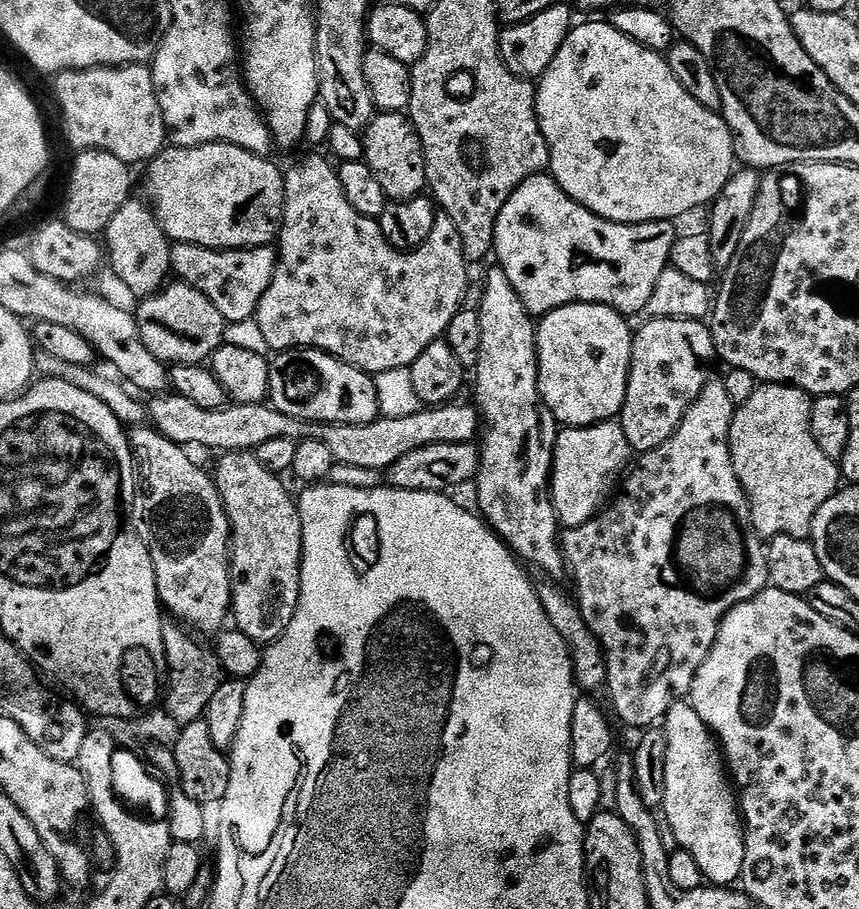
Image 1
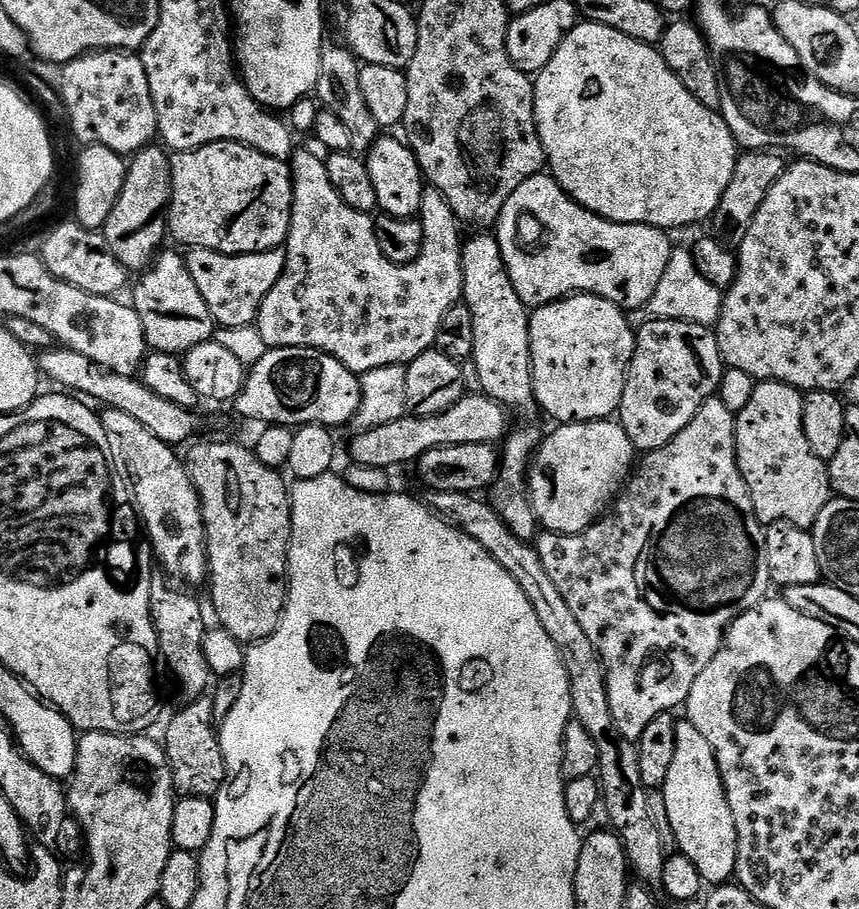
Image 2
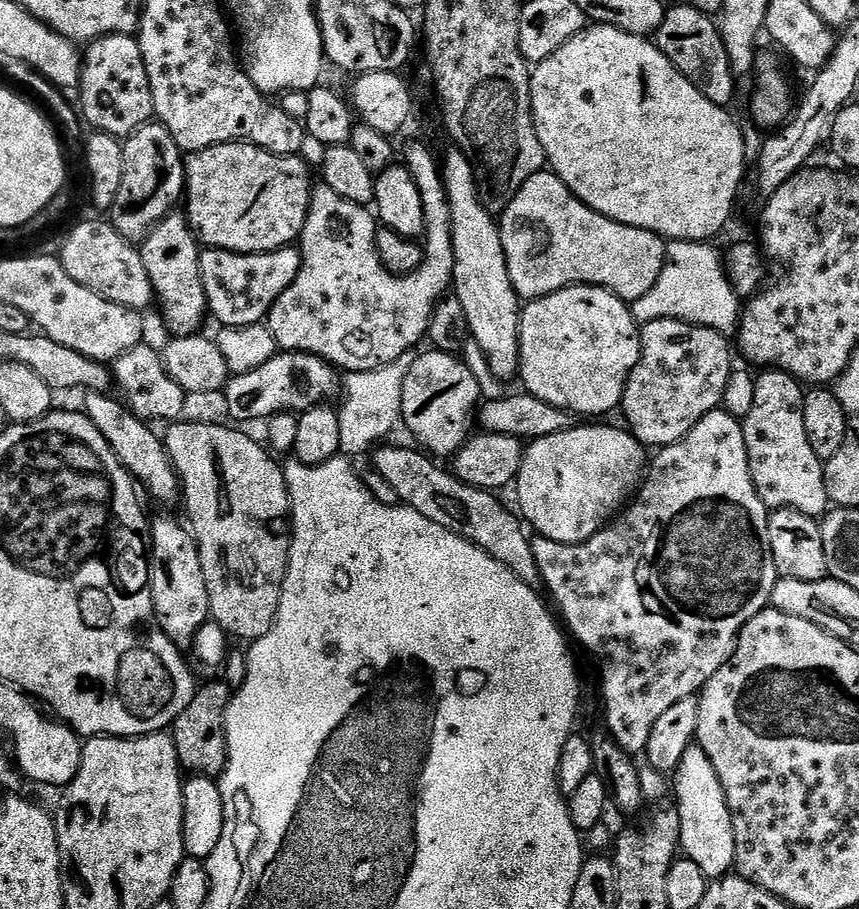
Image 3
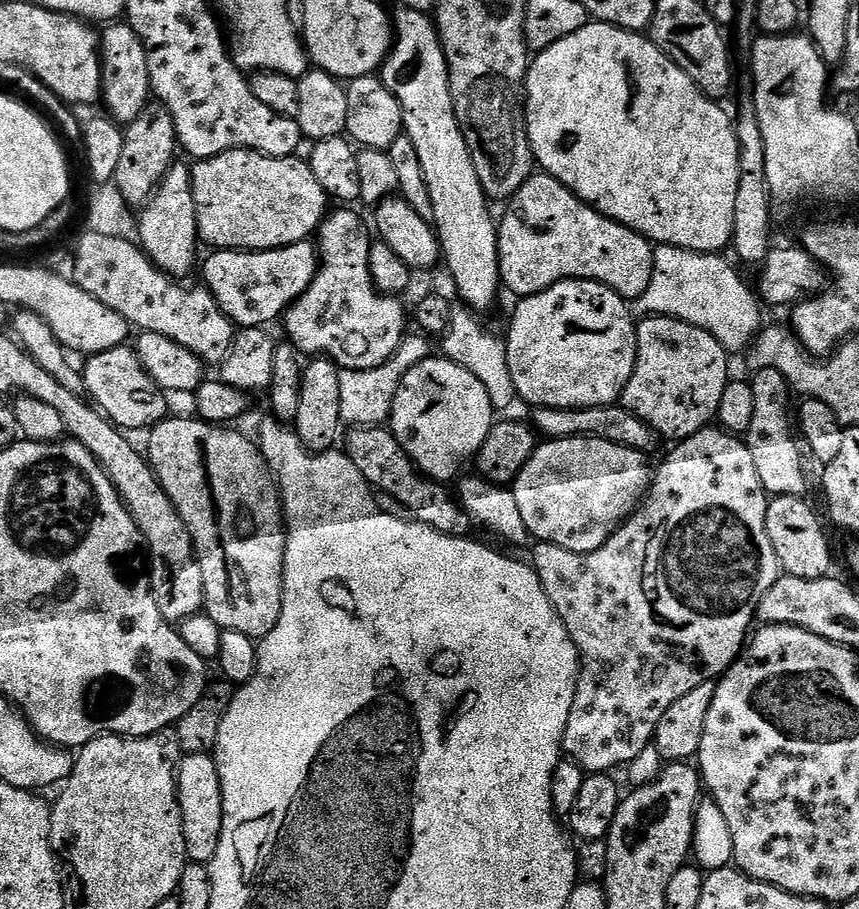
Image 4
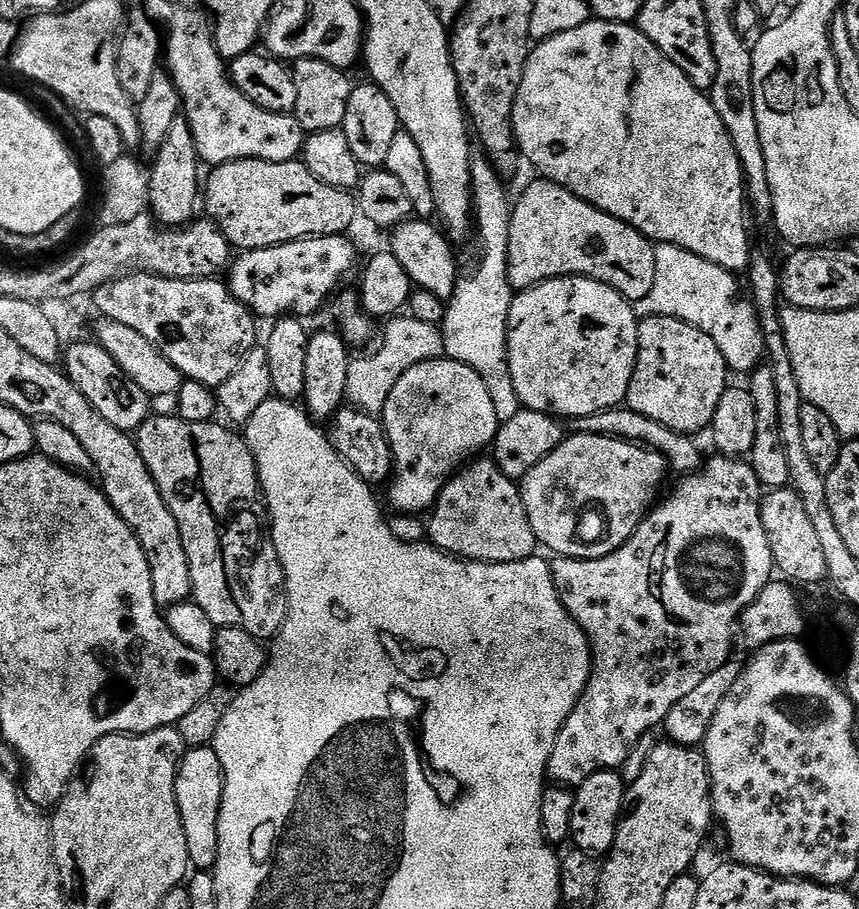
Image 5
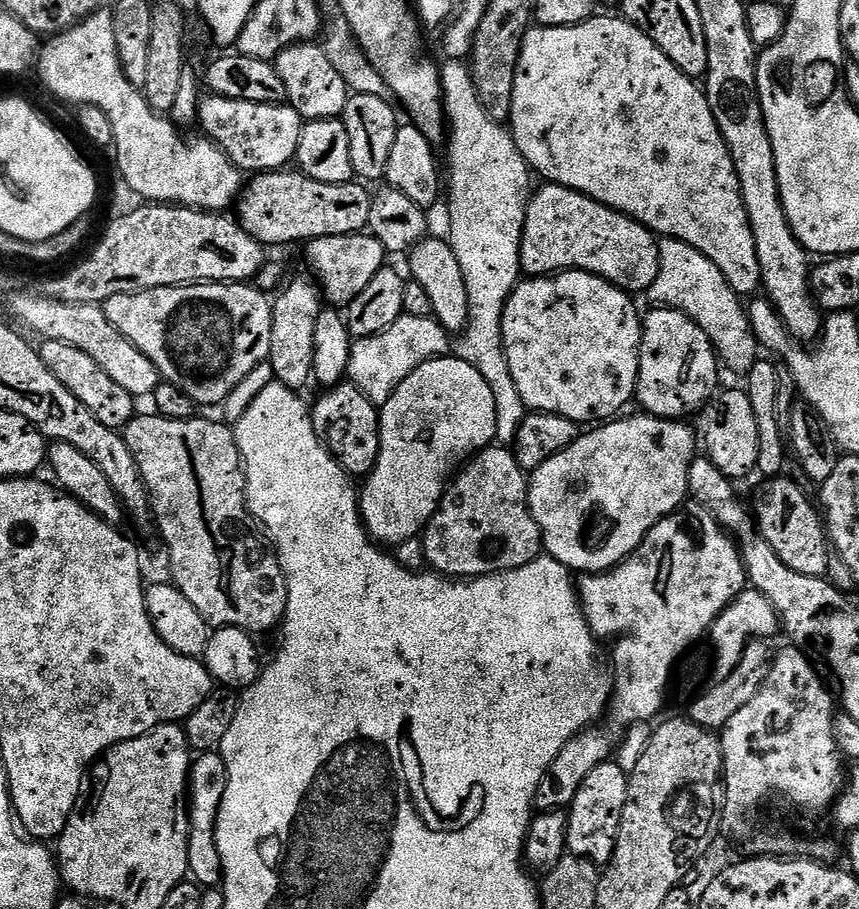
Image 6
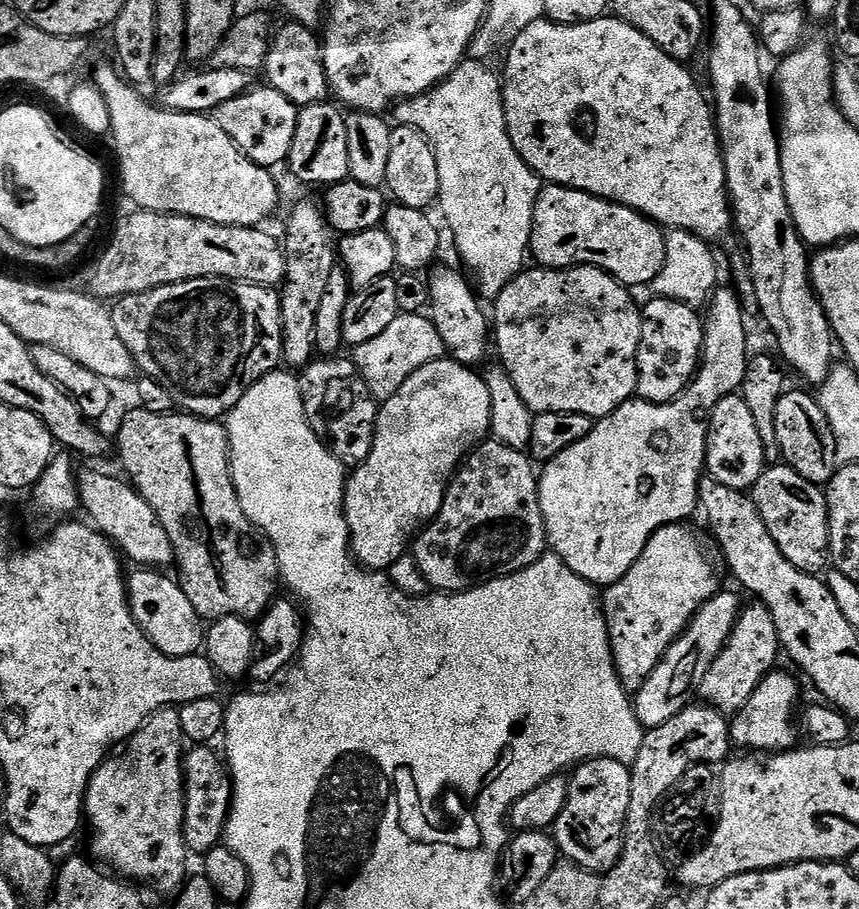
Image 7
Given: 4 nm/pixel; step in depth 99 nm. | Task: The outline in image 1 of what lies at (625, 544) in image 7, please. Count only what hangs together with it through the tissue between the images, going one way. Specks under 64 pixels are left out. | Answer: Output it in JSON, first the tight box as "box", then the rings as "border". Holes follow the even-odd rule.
{"box":[550,423,633,528],"border":[[[619,423],[592,424],[589,428],[565,427],[556,437],[556,449],[552,455],[552,482],[550,485],[554,510],[561,525],[564,528],[577,528],[600,515],[605,505],[613,499],[614,493],[617,491],[617,489],[615,490],[616,483],[619,480],[621,483],[622,477],[629,471],[628,459],[633,459],[633,456],[630,442],[626,442],[626,434],[620,429]]]}

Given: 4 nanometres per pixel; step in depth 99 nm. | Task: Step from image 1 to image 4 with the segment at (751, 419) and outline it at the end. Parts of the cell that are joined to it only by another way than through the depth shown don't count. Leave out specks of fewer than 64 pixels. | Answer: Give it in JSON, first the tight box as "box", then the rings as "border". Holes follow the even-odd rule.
{"box":[746,370,810,497],"border":[[[762,370],[751,377],[750,383],[754,390],[754,418],[746,433],[746,443],[750,454],[754,454],[754,467],[764,491],[769,497],[804,496],[810,481],[804,473],[805,457],[800,457],[801,445],[794,431],[794,396],[786,378],[778,370]]]}

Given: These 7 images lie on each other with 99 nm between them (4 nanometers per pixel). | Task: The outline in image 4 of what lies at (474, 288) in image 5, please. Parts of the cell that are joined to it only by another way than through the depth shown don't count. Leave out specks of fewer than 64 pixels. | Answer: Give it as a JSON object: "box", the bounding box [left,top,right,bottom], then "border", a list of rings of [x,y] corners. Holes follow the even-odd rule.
{"box":[442,306,517,413],"border":[[[456,306],[452,310],[452,322],[442,337],[444,343],[443,359],[452,360],[458,366],[470,370],[482,386],[486,386],[486,394],[490,394],[490,402],[497,413],[504,412],[512,403],[517,403],[514,378],[510,378],[510,362],[506,358],[506,340],[503,335],[495,336],[468,306]]]}

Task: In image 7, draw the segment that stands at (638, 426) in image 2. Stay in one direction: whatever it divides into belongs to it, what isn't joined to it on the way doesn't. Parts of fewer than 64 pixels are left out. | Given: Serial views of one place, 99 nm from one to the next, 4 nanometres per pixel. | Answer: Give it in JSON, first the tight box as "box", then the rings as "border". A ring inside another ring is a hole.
{"box":[636,299,704,404],"border":[[[649,299],[648,305],[642,308],[642,338],[636,355],[636,391],[639,399],[649,400],[651,404],[668,404],[676,400],[688,389],[704,354],[704,325],[695,307],[677,300]]]}

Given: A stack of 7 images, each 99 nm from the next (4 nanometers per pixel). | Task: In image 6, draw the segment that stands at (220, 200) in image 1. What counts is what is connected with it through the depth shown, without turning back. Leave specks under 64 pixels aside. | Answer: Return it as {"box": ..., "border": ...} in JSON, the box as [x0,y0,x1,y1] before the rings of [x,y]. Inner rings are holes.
{"box":[238,170,373,246],"border":[[[277,170],[262,172],[251,177],[238,197],[238,219],[240,224],[254,239],[265,246],[271,244],[292,244],[295,240],[311,242],[327,236],[354,236],[363,233],[370,222],[370,206],[373,193],[367,192],[360,182],[347,184],[327,184],[314,182],[314,178],[305,176],[299,170]]]}

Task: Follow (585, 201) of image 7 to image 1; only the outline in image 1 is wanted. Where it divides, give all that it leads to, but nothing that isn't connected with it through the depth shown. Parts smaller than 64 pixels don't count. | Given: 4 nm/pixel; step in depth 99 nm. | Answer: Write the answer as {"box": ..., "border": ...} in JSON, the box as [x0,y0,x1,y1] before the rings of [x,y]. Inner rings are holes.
{"box":[494,174,678,318],"border":[[[541,174],[526,178],[526,182],[522,182],[522,186],[518,186],[518,190],[514,190],[514,194],[510,194],[506,206],[502,206],[496,223],[494,256],[495,259],[500,259],[497,260],[498,267],[506,274],[506,278],[510,278],[510,286],[514,286],[518,298],[524,303],[526,310],[533,317],[543,318],[549,312],[558,310],[567,304],[605,304],[621,314],[629,314],[628,312],[640,314],[643,313],[645,306],[650,302],[650,294],[654,294],[654,286],[658,286],[658,278],[662,278],[664,271],[670,267],[674,242],[678,235],[676,227],[677,225],[670,220],[655,220],[645,224],[615,224],[590,210],[586,210],[578,202],[574,202],[574,198],[570,198],[564,193],[551,175]]]}

